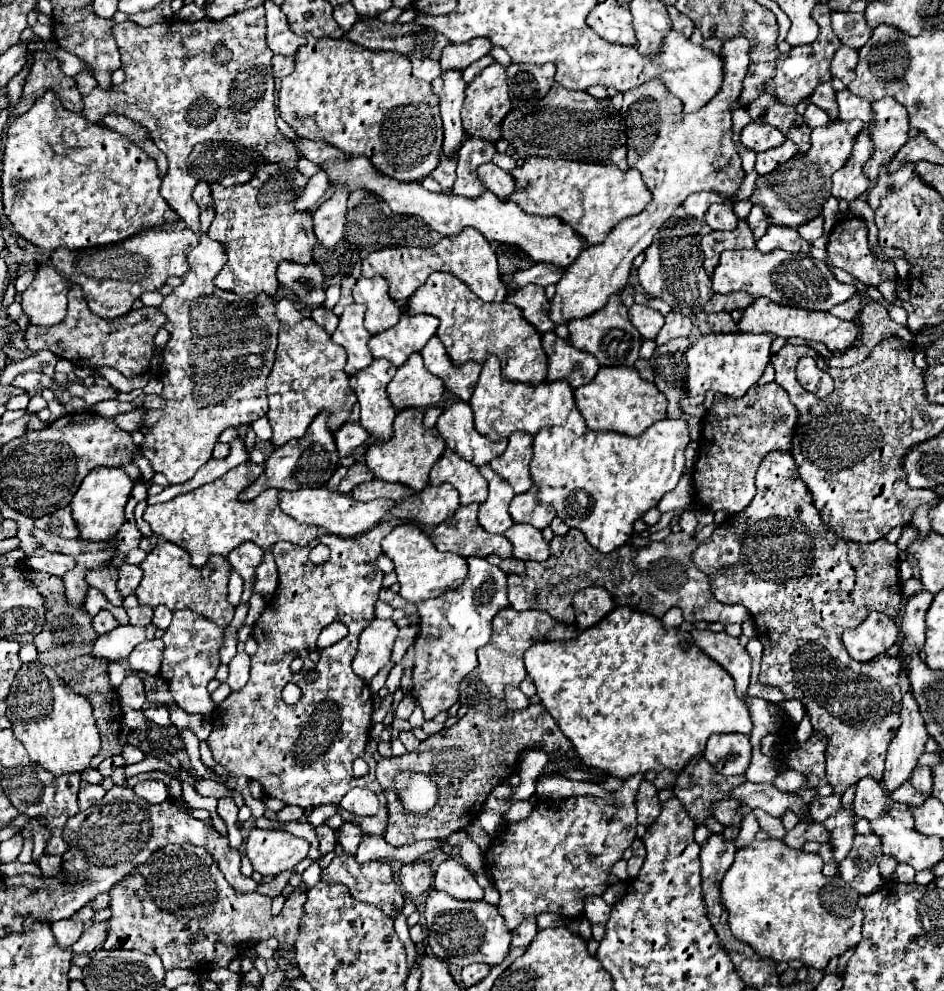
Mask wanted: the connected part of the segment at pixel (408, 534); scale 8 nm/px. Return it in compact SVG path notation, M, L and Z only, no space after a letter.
M412 523L394 527L392 533L384 537L382 551L394 561L394 571L400 583L400 597L404 597L410 603L418 603L418 601L442 595L434 591L458 589L468 575L468 565L464 557L454 555L454 553L440 553L434 547L434 543Z

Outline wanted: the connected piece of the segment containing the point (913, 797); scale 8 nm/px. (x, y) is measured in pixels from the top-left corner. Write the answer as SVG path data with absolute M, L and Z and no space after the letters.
M906 781L906 783L902 783L896 791L890 793L890 799L896 801L896 803L906 803L908 807L916 807L916 805L922 805L926 797L920 795L920 793L912 787L910 781Z

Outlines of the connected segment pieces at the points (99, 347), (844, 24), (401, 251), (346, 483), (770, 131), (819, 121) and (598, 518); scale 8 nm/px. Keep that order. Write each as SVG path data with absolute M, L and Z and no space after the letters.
M73 285L68 292L68 313L64 321L54 327L36 327L28 325L26 329L26 347L30 351L50 349L54 355L72 361L76 367L96 369L100 365L108 365L118 369L124 377L136 377L146 371L150 359L154 355L154 337L158 329L164 325L164 315L154 307L142 307L138 311L130 311L116 319L96 317L84 301L82 289Z
M850 11L840 13L840 15L832 15L832 29L840 37L842 43L852 45L856 49L860 49L868 41L868 37L872 35L872 27L864 19L864 15L850 13Z
M464 229L458 235L442 237L432 247L388 247L370 253L366 259L362 259L362 275L374 277L380 275L390 285L390 297L396 301L408 301L412 293L424 285L430 273L434 271L448 271L456 275L462 283L466 283L482 301L500 303L506 297L506 289L502 285L500 273L498 273L498 261L494 245L476 229Z
M356 461L352 467L348 467L346 477L338 485L338 491L340 493L350 493L350 489L354 489L354 485L358 485L362 481L370 481L370 479L374 479L374 473L368 469L368 465Z
M748 123L740 133L742 145L752 149L754 153L768 151L768 149L772 149L776 145L782 145L784 139L786 139L784 133L780 133L776 127L760 125L760 123Z
M808 103L806 111L804 111L804 123L806 123L808 127L812 127L812 129L814 129L814 127L824 127L828 121L830 121L830 117L828 117L828 113L826 113L824 109Z
M662 419L662 421L656 421L654 425L650 425L650 427L648 427L642 435L638 435L638 437L622 435L622 433L616 433L616 431L590 431L587 426L584 435L576 435L576 433L574 433L572 429L568 429L568 427L544 427L544 429L540 429L540 431L534 435L534 445L532 445L534 455L532 455L532 461L530 461L530 475L532 475L534 485L538 487L538 497L540 497L540 501L554 505L558 517L560 517L568 527L580 529L580 531L586 535L586 539L588 539L596 549L600 549L602 553L608 553L608 551L612 551L612 549L624 545L624 543L628 541L630 533L632 533L634 521L636 521L644 511L656 507L658 501L662 499L662 495L668 493L668 491L672 491L672 489L676 487L676 483L678 483L680 477L682 477L682 469L684 469L684 449L686 449L686 445L688 445L688 441L690 441L690 435L688 435L686 421L684 421L684 419Z

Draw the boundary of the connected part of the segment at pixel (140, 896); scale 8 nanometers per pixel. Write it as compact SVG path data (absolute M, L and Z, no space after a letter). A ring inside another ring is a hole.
M166 845L152 853L152 857L132 875L120 881L110 893L110 927L108 937L102 943L104 949L138 949L142 953L158 953L166 971L172 969L190 969L194 973L206 973L218 967L228 967L228 963L244 953L244 949L254 947L260 941L270 937L278 939L278 949L294 949L296 937L302 929L306 893L294 889L286 897L282 915L270 915L270 897L260 893L236 893L218 871L211 855L203 847L196 845ZM204 931L206 939L190 945L188 939L192 933Z

